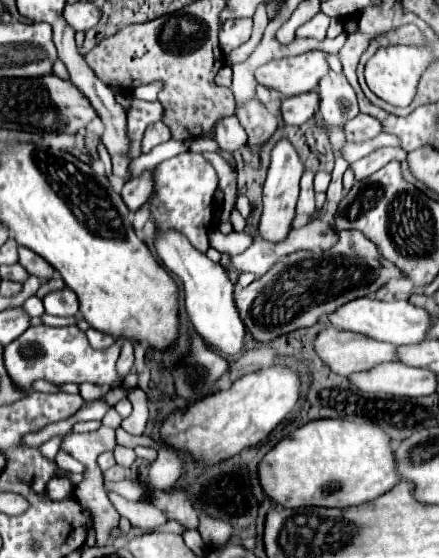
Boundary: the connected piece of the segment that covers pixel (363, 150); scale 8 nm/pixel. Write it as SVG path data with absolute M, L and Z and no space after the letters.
M371 139L371 141L359 141L359 143L351 143L351 141L345 141L345 147L341 151L345 151L345 161L347 163L355 163L357 159L369 155L373 149L381 147L383 145L383 139Z

